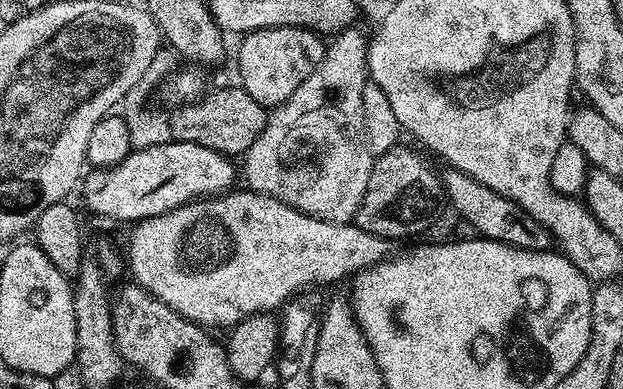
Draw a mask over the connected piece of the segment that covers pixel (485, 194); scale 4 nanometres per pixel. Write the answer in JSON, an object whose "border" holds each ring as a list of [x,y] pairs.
{"border":[[[448,168],[445,171],[442,174],[442,181],[447,205],[449,207],[452,205],[476,229],[473,231],[479,237],[510,244],[514,248],[523,250],[546,250],[553,245],[548,229],[542,224],[538,224],[538,220],[534,220],[534,216],[530,216],[530,212],[526,212],[521,206],[514,204],[514,200],[486,188],[486,184],[466,176],[461,170]]]}

